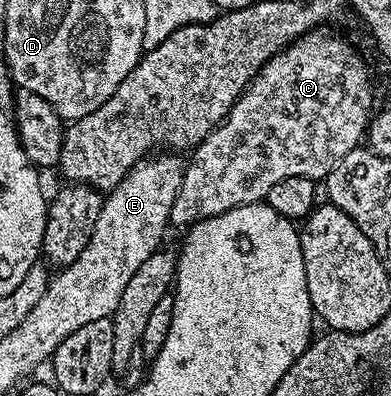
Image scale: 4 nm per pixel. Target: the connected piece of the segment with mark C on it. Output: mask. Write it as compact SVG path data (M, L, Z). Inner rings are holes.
M325 26L312 28L307 34L299 37L294 44L289 44L281 52L276 52L261 67L261 73L249 83L249 87L235 102L235 106L231 106L231 110L221 121L220 126L204 142L192 149L190 156L193 157L188 157L185 173L183 174L183 186L179 186L179 194L175 198L175 206L171 206L170 225L182 224L182 226L188 226L196 224L199 220L205 220L208 216L223 214L235 206L262 203L268 197L271 186L276 186L278 182L283 182L283 178L299 178L302 176L318 182L324 181L325 175L339 162L343 162L343 158L347 158L347 154L351 154L351 150L355 150L366 139L371 113L374 111L373 84L369 81L369 68L365 65L364 58L343 37L332 36L328 32L329 30Z

